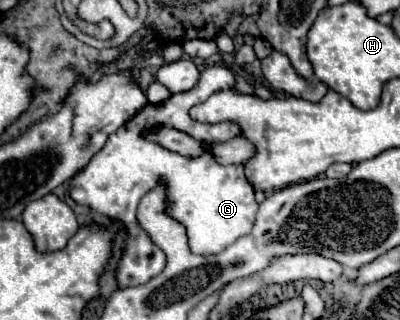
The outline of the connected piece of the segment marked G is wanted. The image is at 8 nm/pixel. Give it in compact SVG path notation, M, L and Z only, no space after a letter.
M206 66L200 74L198 84L192 90L172 94L162 104L144 106L130 122L126 122L120 130L110 134L104 148L88 162L88 166L80 174L74 176L70 196L78 204L86 204L108 218L118 218L128 230L126 252L118 266L118 282L122 288L146 284L148 280L158 276L166 266L164 250L150 240L150 236L140 228L136 220L136 208L140 198L148 190L152 190L160 180L164 180L168 188L168 198L172 202L168 212L172 214L172 218L176 218L186 226L188 246L194 254L202 256L218 254L220 250L236 242L240 236L248 234L248 230L252 230L258 204L254 200L252 186L244 176L242 164L222 166L210 154L204 154L200 158L184 158L180 154L164 150L162 146L156 146L156 142L148 142L146 138L142 138L150 128L156 128L160 124L184 130L200 140L222 142L238 136L240 130L232 122L212 126L212 124L200 124L188 116L188 110L194 104L204 102L210 94L224 88L234 88L232 72L226 66Z

